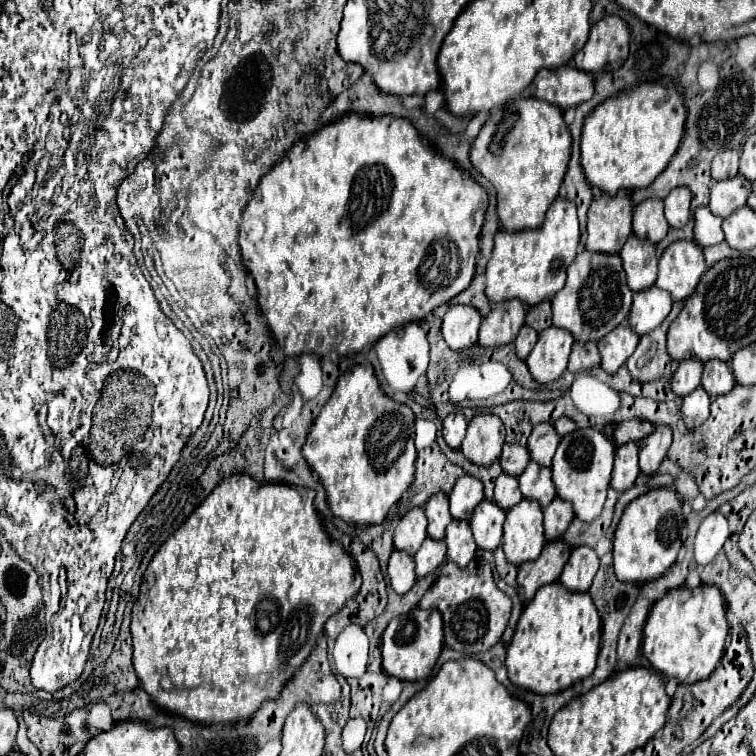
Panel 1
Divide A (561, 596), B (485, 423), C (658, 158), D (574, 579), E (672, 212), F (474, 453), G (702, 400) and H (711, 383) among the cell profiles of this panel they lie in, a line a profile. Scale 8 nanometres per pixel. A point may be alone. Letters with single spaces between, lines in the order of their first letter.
A
B F
C
D
E
G
H

